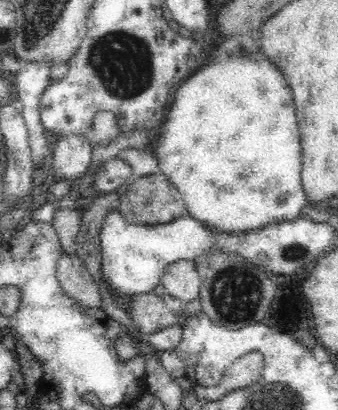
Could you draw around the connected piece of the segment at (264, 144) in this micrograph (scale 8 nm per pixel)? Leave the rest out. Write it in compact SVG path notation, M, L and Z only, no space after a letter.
M232 53L226 61L204 65L188 76L188 81L180 83L175 88L175 99L171 110L165 116L159 128L158 139L155 144L157 158L161 167L160 173L177 187L184 202L186 215L200 222L204 229L214 234L226 234L228 237L243 238L243 235L256 233L267 229L268 226L296 219L300 215L302 207L307 205L304 199L304 191L300 191L300 169L302 169L301 137L296 123L296 114L292 103L292 94L289 93L288 84L284 82L284 76L280 70L271 65L269 61L259 63L254 59L248 59Z

